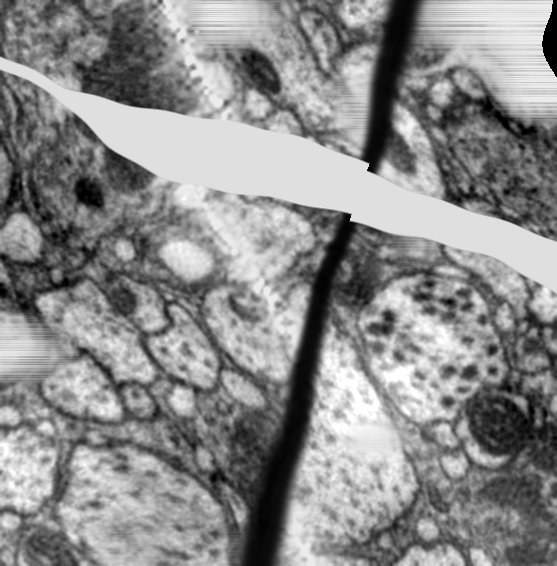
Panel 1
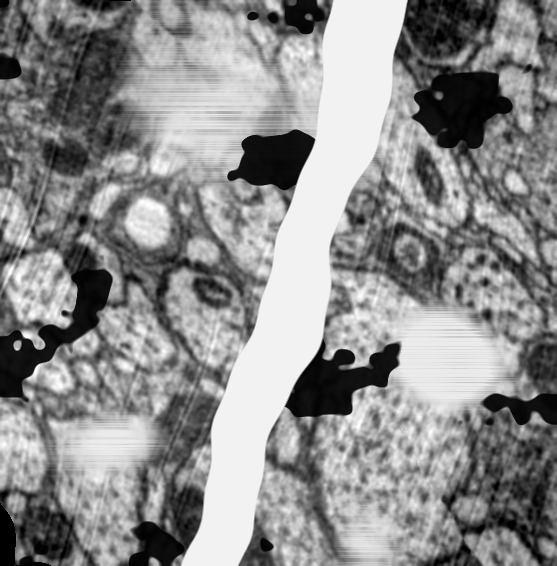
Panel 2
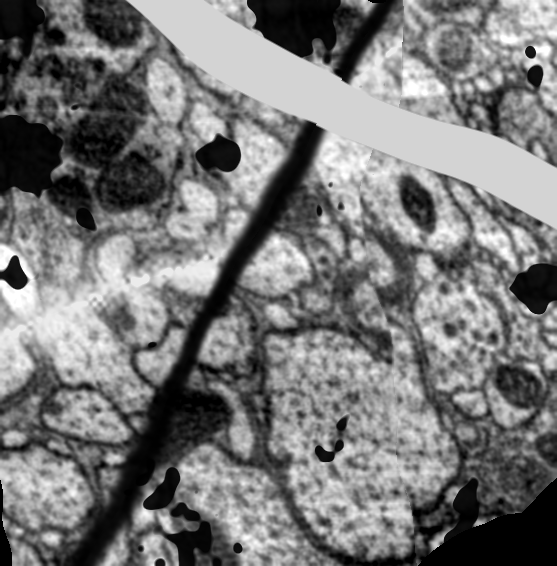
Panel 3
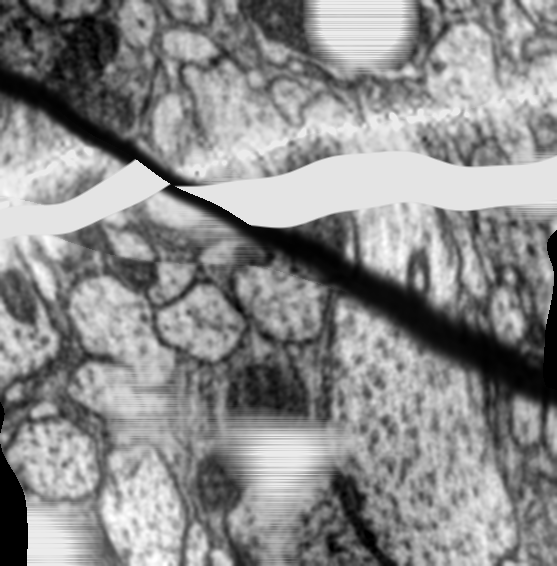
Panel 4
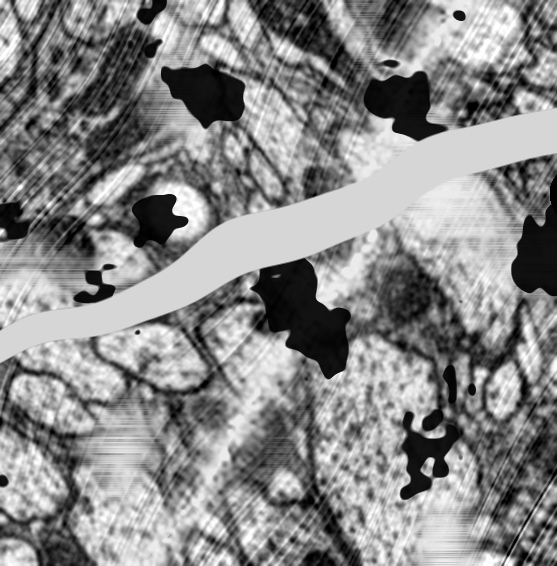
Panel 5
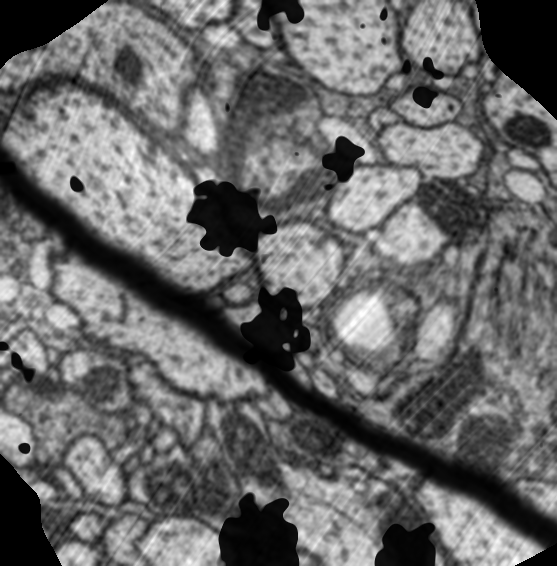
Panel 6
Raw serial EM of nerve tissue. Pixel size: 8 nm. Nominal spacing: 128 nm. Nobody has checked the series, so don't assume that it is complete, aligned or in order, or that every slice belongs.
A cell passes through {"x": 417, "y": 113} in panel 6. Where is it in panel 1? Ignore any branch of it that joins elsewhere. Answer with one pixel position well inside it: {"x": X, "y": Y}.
{"x": 76, "y": 385}

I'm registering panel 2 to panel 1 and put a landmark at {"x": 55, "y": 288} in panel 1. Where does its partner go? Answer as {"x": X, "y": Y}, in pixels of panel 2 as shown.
{"x": 21, "y": 242}

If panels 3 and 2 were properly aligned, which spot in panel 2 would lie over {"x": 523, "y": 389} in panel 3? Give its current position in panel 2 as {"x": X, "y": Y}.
{"x": 552, "y": 373}

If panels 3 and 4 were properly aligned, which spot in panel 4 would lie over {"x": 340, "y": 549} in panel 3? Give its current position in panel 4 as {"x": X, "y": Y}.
{"x": 389, "y": 550}

